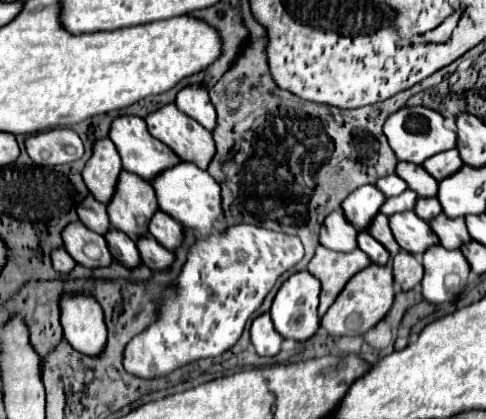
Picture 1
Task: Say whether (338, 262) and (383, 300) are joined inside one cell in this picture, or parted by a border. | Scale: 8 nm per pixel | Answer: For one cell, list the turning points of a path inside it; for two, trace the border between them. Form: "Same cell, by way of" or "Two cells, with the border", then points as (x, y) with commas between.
Two cells, with the border (320, 318), (326, 315), (329, 307), (335, 302), (335, 299), (338, 299), (339, 293), (347, 286), (349, 279), (371, 263)

